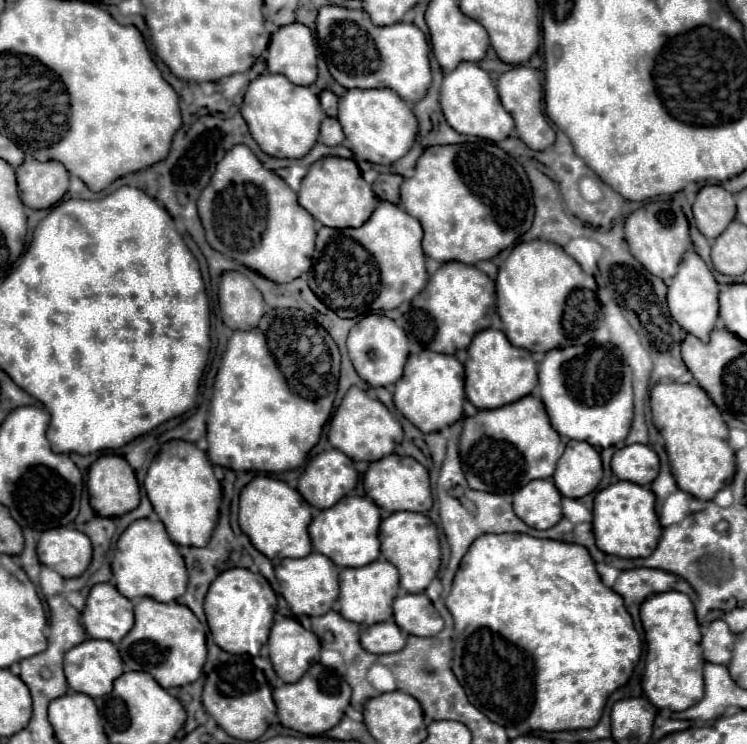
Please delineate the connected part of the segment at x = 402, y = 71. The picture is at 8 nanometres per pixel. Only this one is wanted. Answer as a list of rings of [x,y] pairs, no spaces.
[[[326,5],[318,11],[316,35],[328,71],[346,89],[388,87],[396,91],[404,101],[416,103],[426,95],[432,83],[428,41],[426,35],[412,23],[394,23],[378,27],[370,21],[366,11]]]

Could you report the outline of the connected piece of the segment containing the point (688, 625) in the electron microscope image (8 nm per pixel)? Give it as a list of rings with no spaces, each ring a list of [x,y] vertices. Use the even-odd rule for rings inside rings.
[[[678,591],[656,593],[642,603],[640,619],[646,637],[646,671],[642,689],[648,701],[658,709],[684,711],[698,703],[704,693],[702,681],[702,647],[700,647],[700,625],[694,615],[692,601]]]

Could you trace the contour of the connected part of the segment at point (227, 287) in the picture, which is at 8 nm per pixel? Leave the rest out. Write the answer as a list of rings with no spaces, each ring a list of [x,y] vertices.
[[[238,271],[222,273],[218,303],[222,311],[222,321],[230,329],[254,329],[264,315],[262,293],[246,275]]]

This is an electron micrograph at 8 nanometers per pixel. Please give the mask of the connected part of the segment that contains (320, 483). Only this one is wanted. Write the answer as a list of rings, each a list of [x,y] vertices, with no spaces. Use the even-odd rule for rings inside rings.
[[[330,449],[324,453],[318,453],[316,457],[312,457],[298,481],[298,493],[302,493],[302,497],[316,509],[328,509],[330,505],[334,505],[336,501],[340,501],[342,497],[346,497],[358,481],[358,473],[356,469],[350,465],[354,463],[350,457],[346,457],[342,451],[338,449]]]

